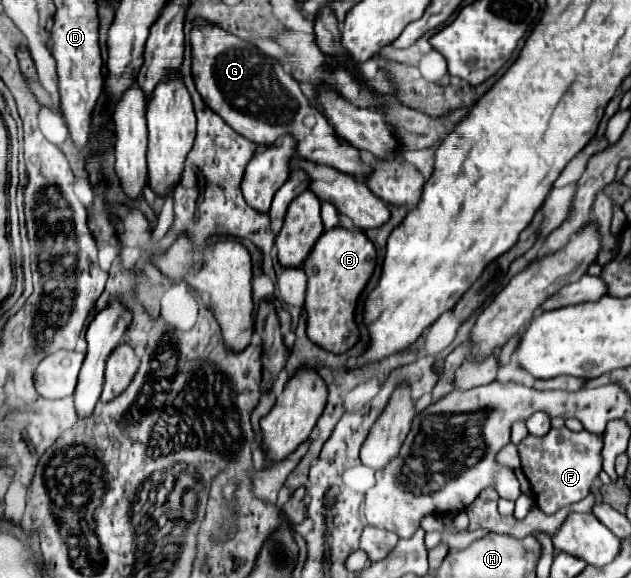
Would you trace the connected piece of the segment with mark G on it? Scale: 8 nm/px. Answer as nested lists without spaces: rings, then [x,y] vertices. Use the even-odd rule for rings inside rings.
[[[202,20],[192,26],[190,44],[196,90],[204,102],[238,134],[260,146],[272,146],[278,136],[292,134],[300,158],[332,166],[358,180],[366,180],[372,174],[372,166],[362,162],[360,150],[334,134],[334,128],[328,124],[326,116],[308,102],[300,90],[300,84],[276,58],[266,56],[254,44],[224,32],[220,26]]]

